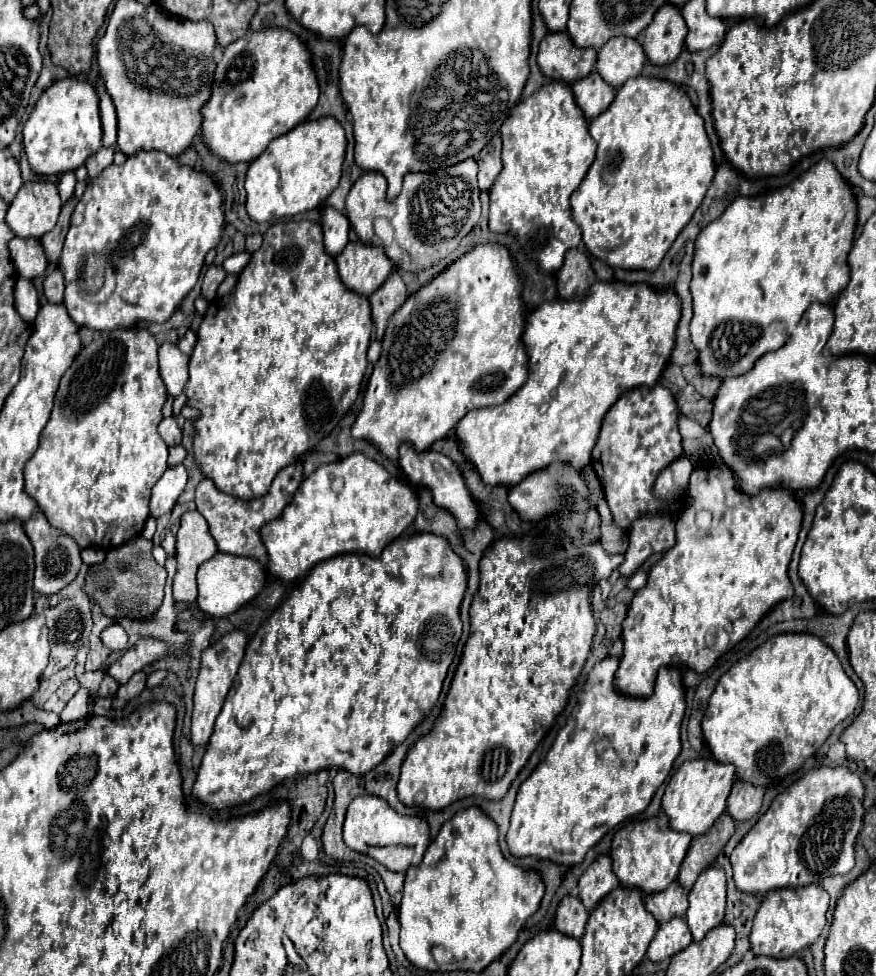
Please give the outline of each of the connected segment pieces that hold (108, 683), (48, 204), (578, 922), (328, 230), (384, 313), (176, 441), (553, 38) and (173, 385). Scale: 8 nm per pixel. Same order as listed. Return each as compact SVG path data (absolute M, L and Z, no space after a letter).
M104 675L104 681L102 681L100 689L98 689L98 697L112 697L116 693L116 689L118 689L118 683L112 677Z
M30 181L10 203L6 223L18 237L42 237L56 225L60 207L62 201L54 183Z
M564 897L560 901L556 909L556 919L554 919L554 925L560 933L574 939L582 939L586 921L588 921L588 911L584 909L578 897Z
M326 207L322 213L322 229L324 229L324 245L326 251L332 257L338 257L338 253L342 253L342 249L350 243L348 239L348 219L344 213Z
M396 271L386 279L386 283L376 293L368 297L372 307L372 319L376 325L376 340L383 338L388 319L404 305L406 299L408 299L406 285Z
M174 417L162 419L158 431L160 431L160 435L162 435L162 439L166 441L168 447L180 445L180 441L182 441L182 431L180 431L180 427L176 425L176 419L174 419Z
M548 33L540 43L538 65L546 77L572 85L594 69L596 53L596 49L578 49L566 33Z
M162 343L158 349L158 357L160 375L164 379L168 395L180 395L188 381L188 355L184 355L174 343Z

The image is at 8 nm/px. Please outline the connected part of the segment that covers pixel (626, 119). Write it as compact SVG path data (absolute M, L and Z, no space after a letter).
M634 77L630 81L626 81L618 91L616 91L616 97L612 101L612 105L602 113L598 115L596 119L590 121L590 135L594 137L598 149L596 149L596 159L594 163L590 165L582 185L572 193L570 197L570 213L574 217L574 221L578 223L578 227L582 229L582 241L586 243L588 251L602 259L604 263L608 263L610 267L622 267L622 269L644 269L644 271L654 271L658 269L662 257L666 255L666 251L670 249L670 245L674 243L674 239L678 237L678 233L682 231L682 227L692 219L694 211L698 209L698 205L702 203L710 183L712 183L712 177L714 177L714 161L712 161L712 147L710 147L710 141L708 141L708 135L706 135L706 129L704 129L704 121L702 117L696 113L690 97L674 83L670 81L664 81L664 79L650 79L650 77Z

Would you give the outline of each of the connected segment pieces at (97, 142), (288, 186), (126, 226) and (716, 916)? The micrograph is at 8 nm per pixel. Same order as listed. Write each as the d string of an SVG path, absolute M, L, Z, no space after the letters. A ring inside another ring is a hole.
M66 77L50 85L34 105L24 123L24 151L36 175L62 175L76 171L86 159L102 147L102 123L98 109L98 93L88 81Z
M334 117L304 121L290 133L276 137L266 151L250 163L246 173L246 213L252 221L272 221L316 209L338 187L346 135Z
M140 151L128 157L124 165L110 165L100 177L88 183L84 197L78 201L60 257L60 271L64 273L66 283L64 307L68 309L70 319L78 327L96 331L132 327L138 321L168 321L186 293L196 285L200 269L204 265L204 255L218 245L222 229L222 195L216 183L200 171L180 165L176 159L158 151ZM90 251L106 255L112 261L116 273L116 289L106 303L90 303L80 297L80 267L84 255L88 255Z
M712 865L702 871L698 881L688 893L690 907L686 913L686 923L690 927L692 939L702 941L708 931L722 925L726 911L726 877L724 869Z

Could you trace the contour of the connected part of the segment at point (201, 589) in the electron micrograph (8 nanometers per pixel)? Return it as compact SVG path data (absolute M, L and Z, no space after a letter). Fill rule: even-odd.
M216 553L198 569L198 607L212 617L228 617L238 607L254 599L266 585L266 573L258 561L250 557L234 557L230 553Z

